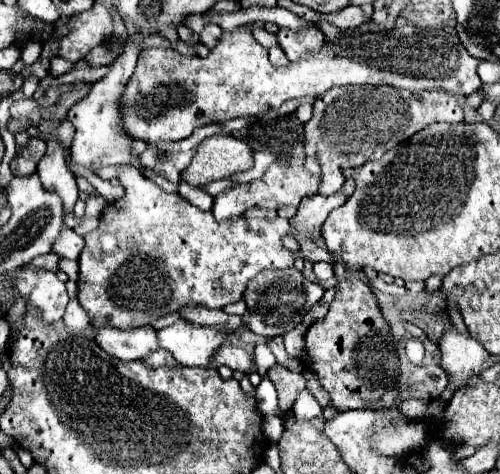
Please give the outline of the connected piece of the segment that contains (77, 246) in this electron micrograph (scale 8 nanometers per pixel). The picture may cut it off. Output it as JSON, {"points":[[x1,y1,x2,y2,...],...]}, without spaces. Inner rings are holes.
{"points":[[64,225,62,231,60,231,60,235,56,237,56,243,54,243,52,251,56,255,60,255,60,257,78,261,82,247,84,247,84,239,80,235,76,235,70,227]]}

